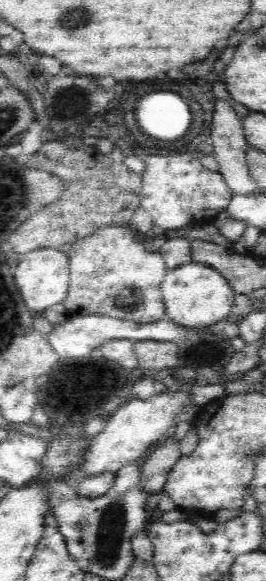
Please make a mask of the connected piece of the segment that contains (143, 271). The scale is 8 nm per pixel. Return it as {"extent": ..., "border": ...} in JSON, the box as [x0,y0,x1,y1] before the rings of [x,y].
{"extent":[63,227,168,324],"border":[[[103,227],[69,250],[70,282],[63,305],[74,315],[103,315],[137,324],[166,317],[162,283],[168,272],[157,253],[147,251],[127,227]]]}

